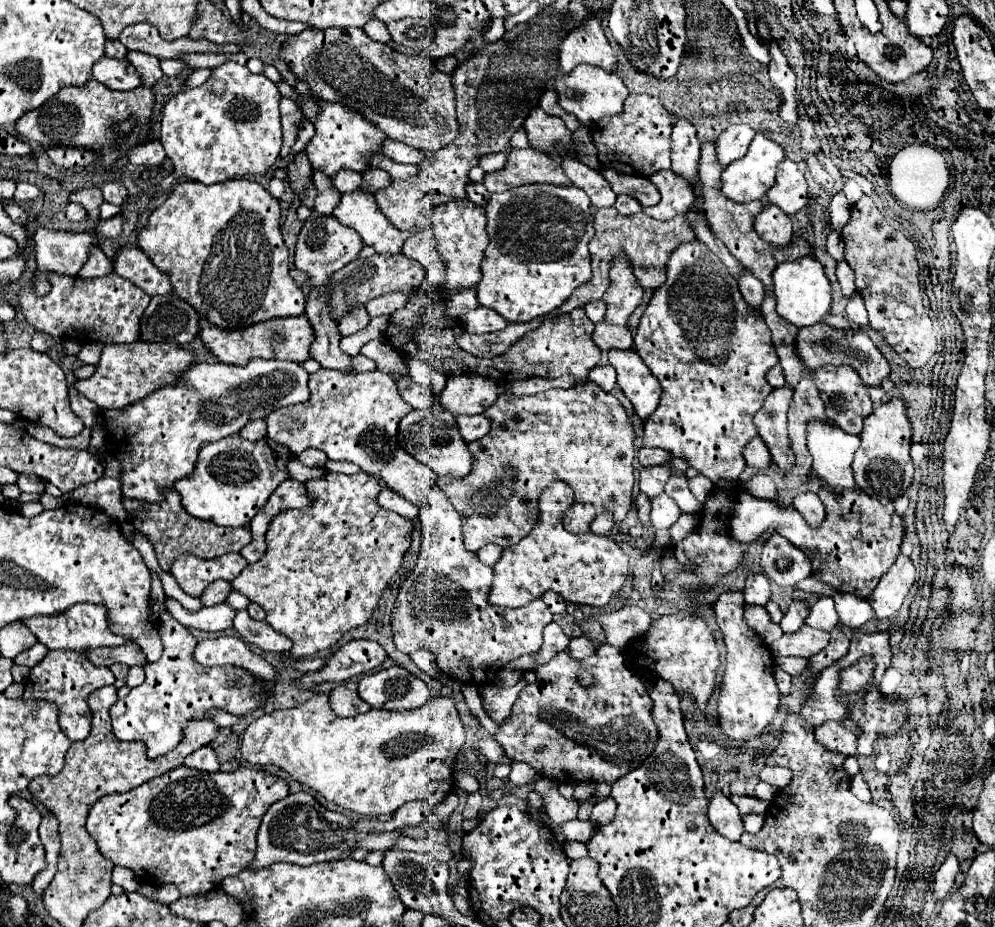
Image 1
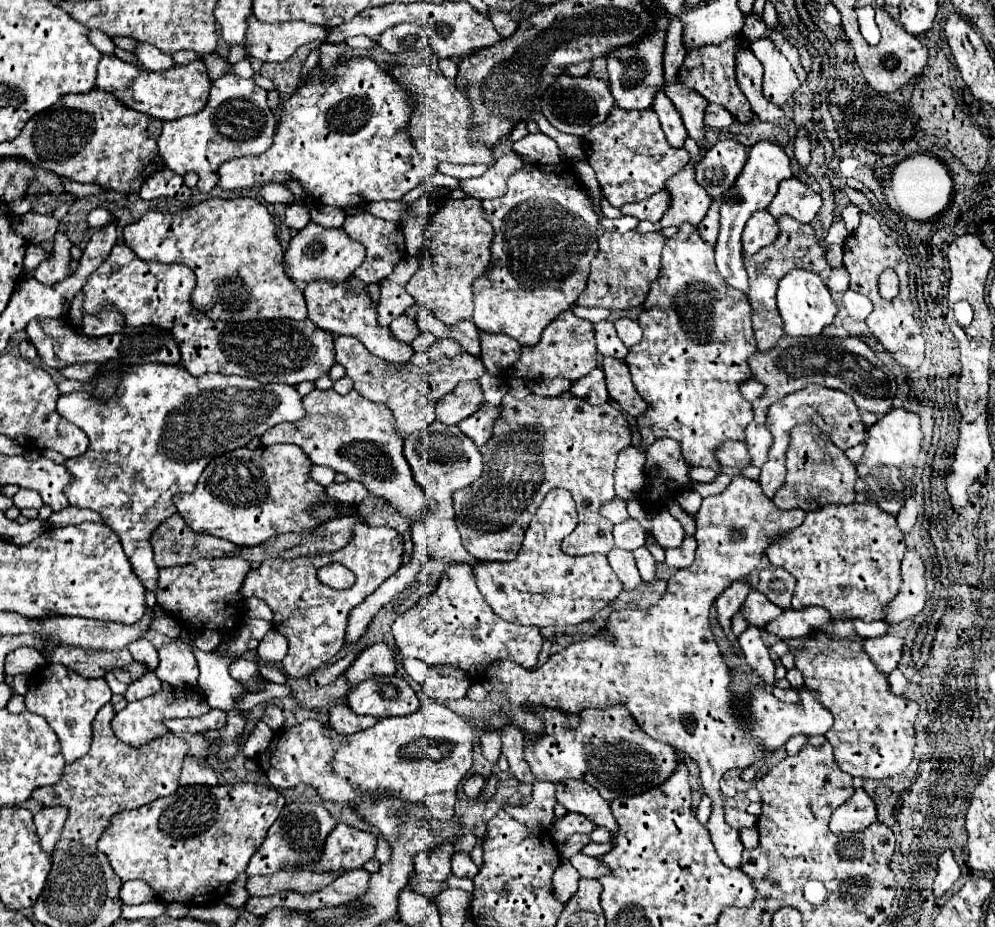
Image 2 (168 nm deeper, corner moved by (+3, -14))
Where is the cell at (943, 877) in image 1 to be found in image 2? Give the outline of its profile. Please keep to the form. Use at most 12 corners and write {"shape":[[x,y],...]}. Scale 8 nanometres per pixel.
{"shape":[[951,850],[937,858],[935,896],[943,896],[961,876]]}

